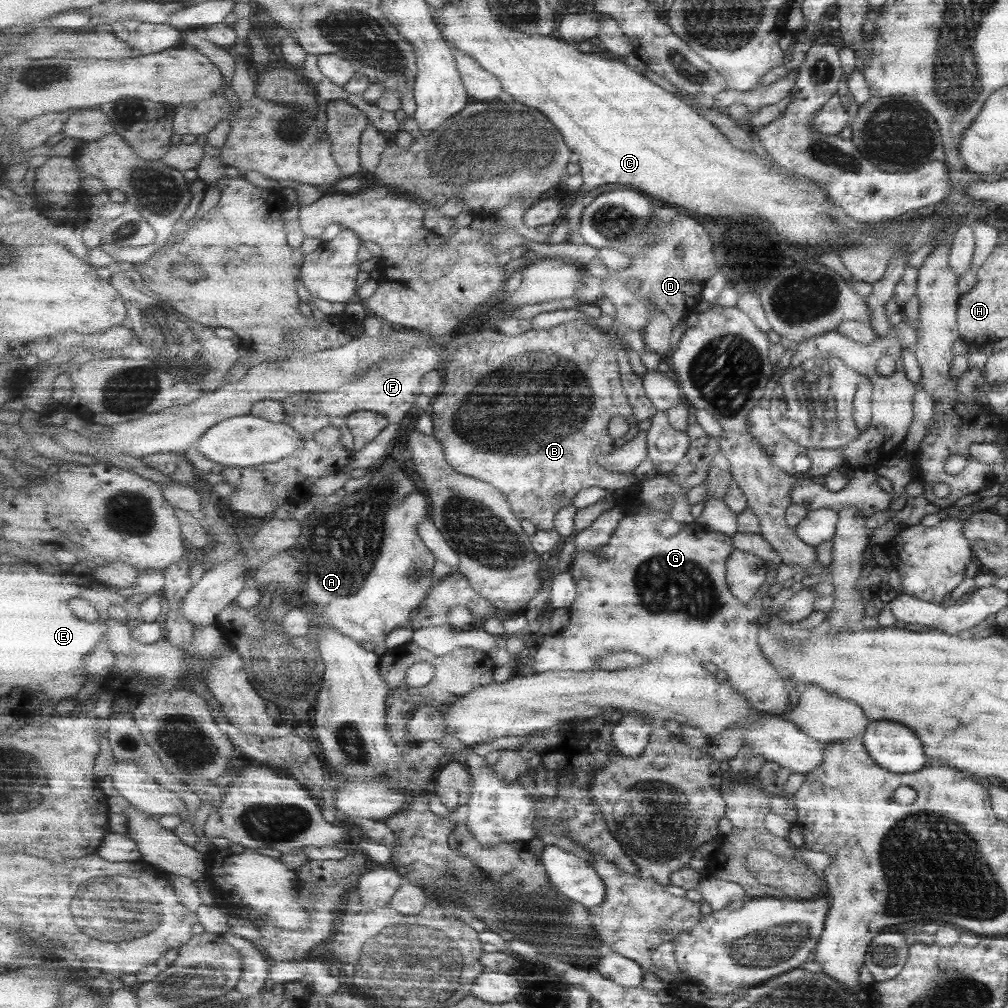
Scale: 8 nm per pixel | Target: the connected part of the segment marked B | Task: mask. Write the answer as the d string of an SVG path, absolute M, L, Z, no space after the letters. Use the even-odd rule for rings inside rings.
M573 320L569 324L561 324L545 330L545 332L539 332L539 330L531 328L529 332L525 331L516 336L505 336L499 331L493 331L481 326L478 333L458 336L455 339L448 337L442 340L442 345L439 347L444 355L442 373L445 379L440 395L431 401L432 410L430 415L434 422L433 435L442 444L447 463L456 472L471 476L471 478L477 478L477 480L487 480L489 484L495 484L495 488L499 488L507 496L507 500L511 500L511 508L515 508L515 516L519 516L519 520L529 520L538 530L554 530L554 520L558 512L563 508L572 506L573 500L581 490L598 487L614 492L641 482L632 473L611 472L611 470L607 470L607 468L603 468L602 465L598 464L599 457L605 457L619 451L619 448L633 440L640 432L637 428L639 422L634 415L634 408L631 406L630 399L622 383L616 339L605 328L596 327L581 320ZM613 416L621 416L629 425L628 432L620 439L611 438L609 432L607 432L609 422L611 422Z

